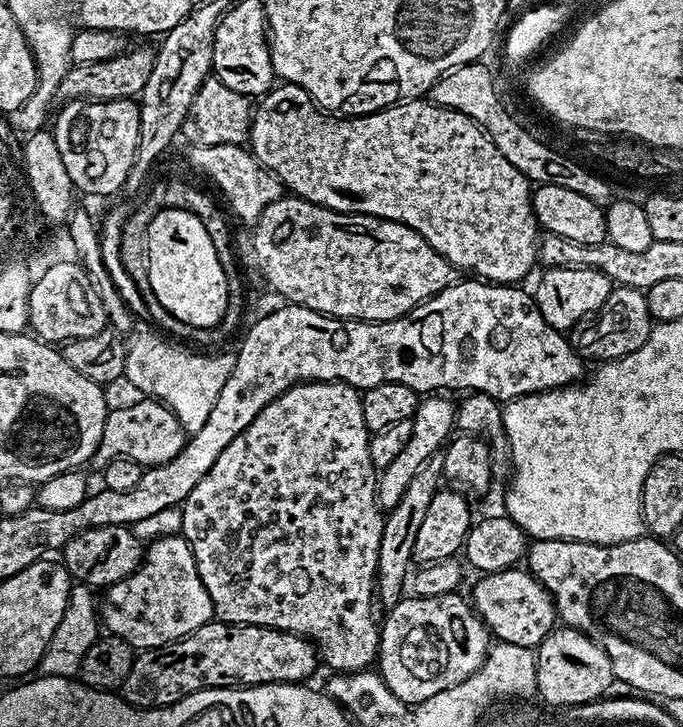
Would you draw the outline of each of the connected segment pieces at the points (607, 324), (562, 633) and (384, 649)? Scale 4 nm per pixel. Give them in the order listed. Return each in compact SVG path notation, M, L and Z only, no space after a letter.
M613 287L610 298L602 302L602 306L594 315L571 329L572 347L585 361L607 362L617 360L626 354L634 354L648 341L654 321L648 309L647 295L639 288Z
M560 626L540 643L536 652L536 690L539 699L553 704L553 709L599 700L613 684L611 659L585 632Z
M459 591L450 594L442 594L441 596L418 596L415 594L405 595L392 608L387 609L388 617L382 620L380 630L380 650L378 653L378 671L380 677L386 682L386 686L390 686L390 690L394 690L394 694L398 694L398 698L402 698L402 702L406 702L409 706L421 704L426 698L434 698L434 694L442 694L442 690L450 690L450 686L458 686L458 682L462 682L466 678L470 678L470 674L474 674L484 664L484 660L488 656L490 647L490 633L483 620L476 615L471 603L467 599L460 597Z

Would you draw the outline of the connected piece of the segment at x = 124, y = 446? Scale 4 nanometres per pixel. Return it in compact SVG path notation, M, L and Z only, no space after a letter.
M140 398L137 404L128 404L125 408L113 407L102 426L102 438L91 458L97 469L103 468L112 460L133 460L141 466L165 464L170 462L182 450L186 433L176 421L176 415L161 404L159 400Z

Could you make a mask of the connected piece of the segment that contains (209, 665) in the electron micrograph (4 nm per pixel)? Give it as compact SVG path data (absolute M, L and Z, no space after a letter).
M213 622L160 648L141 651L122 686L122 695L137 708L178 702L203 688L239 688L253 684L299 684L316 668L318 649L313 641L257 624Z

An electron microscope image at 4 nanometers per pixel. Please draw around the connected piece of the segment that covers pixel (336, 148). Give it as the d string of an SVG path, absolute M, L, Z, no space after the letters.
M287 82L273 87L272 91L259 101L259 104L252 118L250 151L261 166L280 179L281 185L291 195L321 204L323 208L332 208L336 212L360 212L363 216L377 216L383 220L393 220L410 226L430 247L438 250L438 254L442 254L442 258L449 260L461 273L471 274L485 282L516 286L521 283L520 279L532 267L537 267L538 235L536 236L536 232L538 233L538 225L532 209L533 185L517 168L510 166L506 158L502 158L498 146L494 146L494 142L484 133L484 129L479 128L466 114L456 112L453 108L443 108L433 104L431 99L419 98L395 103L391 107L382 108L378 112L365 116L337 118L335 115L321 111L306 89Z

